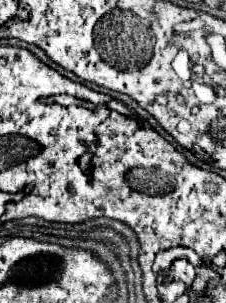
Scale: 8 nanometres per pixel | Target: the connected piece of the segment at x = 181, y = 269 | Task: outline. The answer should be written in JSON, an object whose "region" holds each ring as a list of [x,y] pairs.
{"region":[[[184,257],[175,260],[171,264],[171,268],[163,272],[163,284],[165,286],[171,284],[171,282],[175,282],[175,280],[183,280],[185,284],[191,284],[195,278],[195,268]]]}

